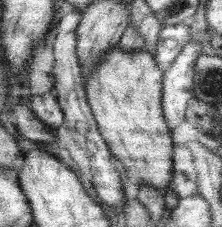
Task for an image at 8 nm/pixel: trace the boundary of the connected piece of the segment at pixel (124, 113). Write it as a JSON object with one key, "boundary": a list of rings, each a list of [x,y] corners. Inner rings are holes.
{"boundary":[[[120,48],[110,49],[102,60],[96,61],[94,70],[84,81],[85,97],[92,113],[100,137],[105,141],[111,156],[124,169],[126,179],[137,186],[154,188],[164,195],[170,184],[173,152],[176,149],[171,140],[171,133],[162,117],[161,77],[162,72],[156,66],[153,55],[145,49],[138,52],[124,52]]]}

